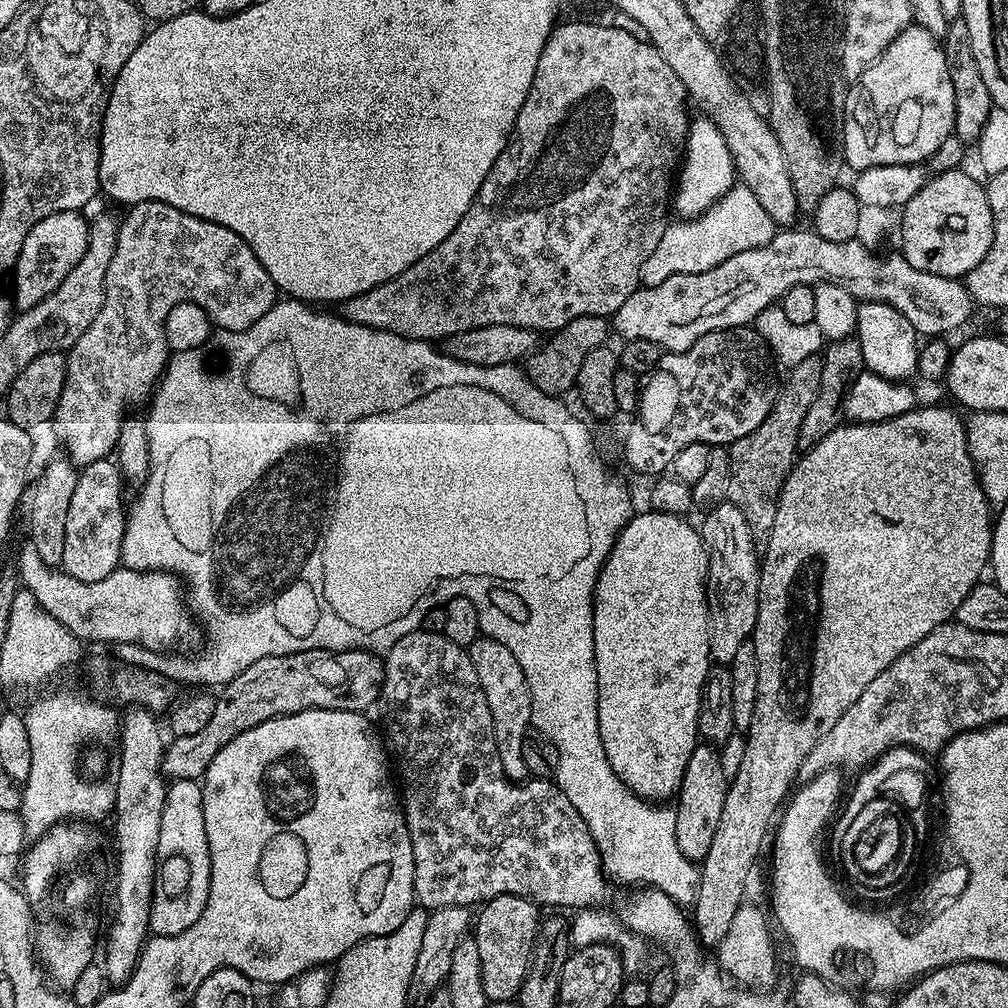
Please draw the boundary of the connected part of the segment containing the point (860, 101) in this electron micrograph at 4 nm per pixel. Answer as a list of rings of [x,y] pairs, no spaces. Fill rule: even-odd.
[[[913,22],[908,27],[902,29],[898,38],[886,46],[886,50],[880,55],[871,66],[865,70],[860,79],[855,81],[847,89],[844,102],[844,134],[842,137],[842,147],[844,149],[844,163],[852,170],[863,170],[874,166],[886,166],[887,164],[924,164],[937,150],[946,138],[953,135],[954,126],[954,84],[950,82],[950,70],[946,66],[946,54],[944,53],[943,43],[930,30],[920,27]]]

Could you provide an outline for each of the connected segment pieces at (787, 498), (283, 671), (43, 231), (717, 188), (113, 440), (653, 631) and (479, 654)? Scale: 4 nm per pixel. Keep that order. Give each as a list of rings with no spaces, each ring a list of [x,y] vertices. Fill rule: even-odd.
[[[917,406],[898,418],[873,424],[844,422],[814,447],[805,451],[784,479],[776,503],[778,514],[774,514],[774,530],[770,530],[770,538],[763,545],[762,559],[759,561],[758,618],[750,637],[758,658],[758,698],[754,702],[754,718],[746,730],[746,754],[742,758],[742,766],[738,766],[738,774],[734,774],[734,778],[728,781],[726,803],[722,806],[718,830],[710,841],[710,851],[699,865],[700,885],[696,888],[694,932],[705,949],[715,950],[720,947],[722,938],[726,938],[726,930],[730,930],[734,914],[740,905],[745,903],[744,891],[747,890],[748,879],[756,868],[756,859],[763,848],[765,851],[766,841],[777,823],[778,813],[797,783],[802,762],[806,762],[806,754],[810,754],[810,750],[818,746],[822,737],[830,734],[834,722],[838,722],[838,718],[842,718],[842,714],[846,714],[846,710],[850,710],[850,706],[858,702],[858,694],[862,694],[862,690],[866,690],[866,686],[870,686],[870,682],[874,682],[874,678],[878,678],[882,670],[891,666],[906,650],[922,642],[922,638],[926,638],[926,634],[930,634],[938,625],[949,623],[955,617],[958,606],[962,606],[966,594],[970,594],[974,585],[981,583],[983,576],[980,575],[983,572],[985,575],[989,567],[994,508],[982,490],[976,467],[968,453],[968,430],[965,421],[962,416],[960,420],[961,413],[956,412],[951,412],[948,408]]]
[[[315,648],[294,654],[258,658],[258,662],[254,662],[254,666],[246,666],[246,670],[242,670],[242,674],[238,674],[238,678],[234,678],[229,684],[223,685],[219,689],[214,706],[214,715],[211,716],[210,722],[206,722],[203,730],[198,730],[198,734],[177,736],[165,747],[164,760],[160,763],[160,770],[169,781],[199,781],[206,774],[210,762],[214,762],[214,754],[218,754],[218,750],[222,750],[222,746],[226,746],[226,742],[238,738],[238,734],[242,734],[267,720],[298,714],[306,710],[342,710],[343,712],[367,713],[368,707],[372,703],[373,707],[379,701],[383,681],[383,659],[375,652],[365,652],[363,648],[355,648],[345,652]]]
[[[80,212],[50,214],[50,218],[42,218],[42,222],[38,222],[38,226],[30,230],[30,234],[26,234],[26,242],[22,242],[22,250],[16,259],[14,279],[10,284],[17,309],[38,306],[38,302],[49,296],[60,285],[62,278],[66,278],[66,274],[70,274],[74,266],[78,266],[78,262],[86,254],[89,226],[89,221],[82,217]]]
[[[707,118],[693,119],[688,126],[688,142],[682,153],[682,167],[678,172],[678,187],[674,192],[674,212],[680,218],[702,215],[715,200],[720,200],[737,183],[736,161],[726,146],[726,138],[714,121]]]
[[[161,200],[133,204],[125,212],[128,213],[123,213],[120,229],[118,230],[118,246],[114,250],[114,258],[110,258],[110,267],[106,270],[102,310],[98,310],[98,318],[94,318],[94,322],[90,322],[86,334],[82,334],[82,338],[78,338],[78,342],[74,342],[74,346],[67,349],[66,352],[66,382],[62,386],[62,398],[56,406],[54,425],[56,424],[56,432],[60,435],[60,440],[64,443],[65,450],[68,451],[65,452],[67,459],[77,466],[111,457],[116,451],[118,434],[122,430],[126,417],[129,415],[128,407],[131,404],[140,404],[144,399],[145,403],[153,395],[154,389],[160,383],[160,377],[164,375],[164,369],[168,367],[170,359],[168,343],[166,342],[166,330],[164,329],[166,314],[170,314],[170,310],[174,306],[178,306],[180,300],[189,300],[209,310],[232,308],[232,324],[230,324],[230,328],[234,332],[241,332],[250,326],[254,326],[254,322],[258,322],[258,318],[262,318],[262,314],[266,314],[266,310],[270,310],[272,305],[277,303],[278,300],[276,283],[272,281],[270,274],[266,274],[266,270],[262,266],[262,262],[258,262],[254,250],[250,250],[250,246],[246,246],[246,242],[242,238],[238,238],[238,234],[234,234],[234,230],[230,230],[226,226],[218,226],[209,220],[186,214]]]
[[[637,511],[628,525],[620,531],[615,546],[604,559],[600,567],[600,576],[596,580],[596,594],[592,602],[592,621],[594,622],[594,658],[596,659],[596,701],[598,702],[598,730],[602,738],[602,746],[606,750],[606,758],[614,770],[614,774],[635,796],[653,802],[664,802],[675,797],[680,790],[680,783],[686,770],[686,762],[690,762],[690,754],[698,743],[698,710],[700,695],[708,677],[712,651],[708,641],[708,551],[704,548],[704,539],[695,527],[687,524],[683,515],[675,512]]]
[[[481,635],[473,644],[468,645],[466,651],[470,662],[474,662],[474,674],[478,674],[482,694],[486,694],[486,706],[490,706],[494,742],[504,775],[513,782],[523,781],[528,776],[528,771],[526,758],[522,758],[522,742],[532,724],[532,703],[530,690],[526,686],[526,674],[522,674],[522,666],[518,666],[514,654],[510,654],[502,642],[494,642],[489,636]]]

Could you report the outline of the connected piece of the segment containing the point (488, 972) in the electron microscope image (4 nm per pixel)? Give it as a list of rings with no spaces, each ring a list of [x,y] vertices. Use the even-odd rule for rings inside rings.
[[[496,896],[480,910],[474,916],[474,935],[478,962],[482,966],[482,990],[486,990],[486,998],[490,1002],[515,1001],[534,955],[542,923],[541,909],[535,900],[527,896]]]

